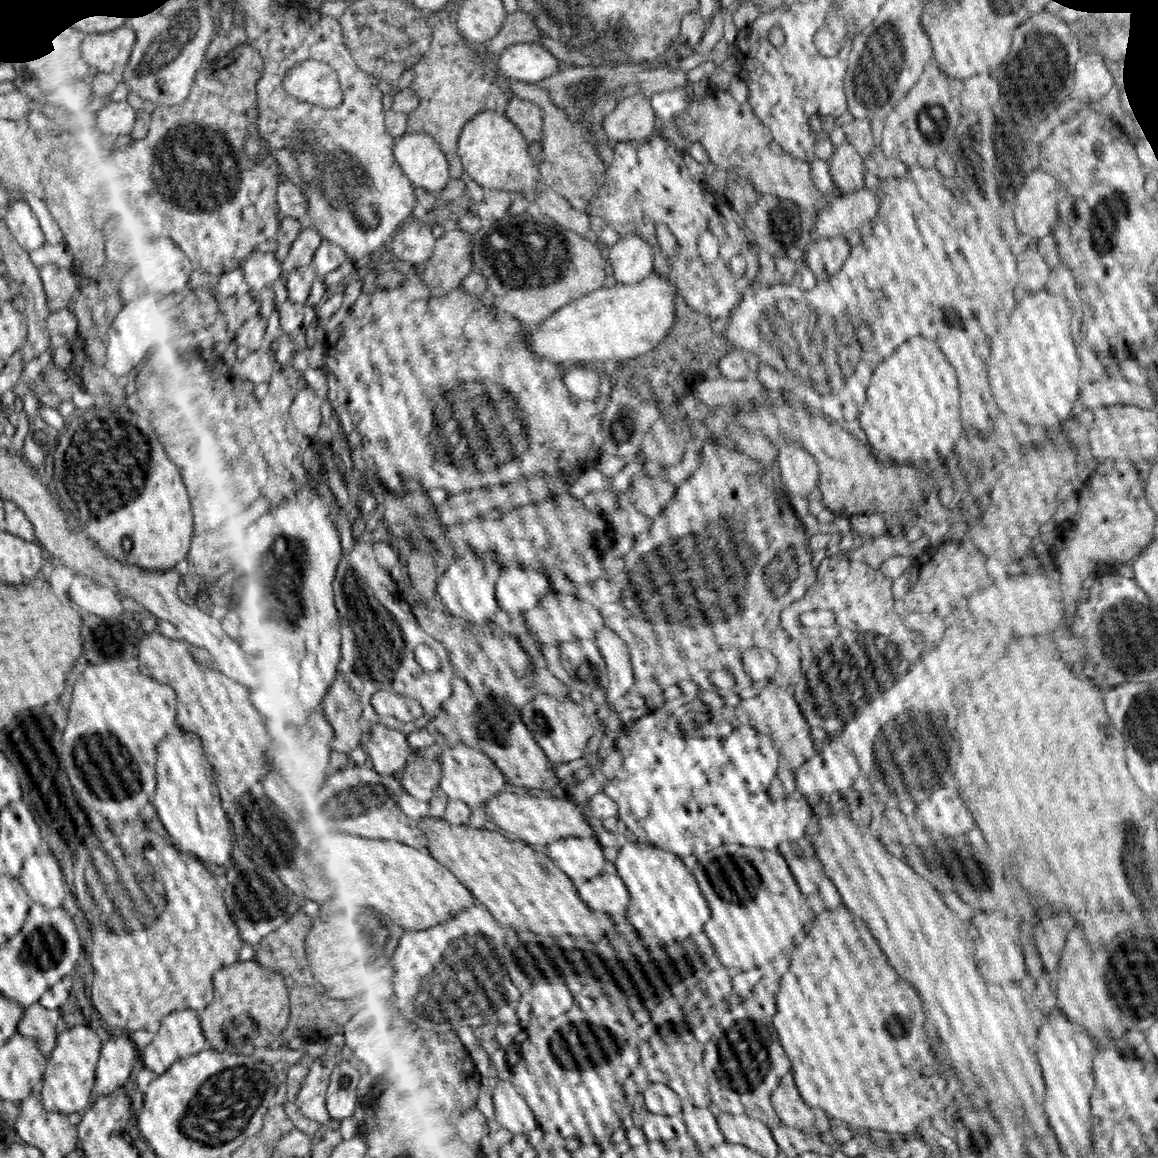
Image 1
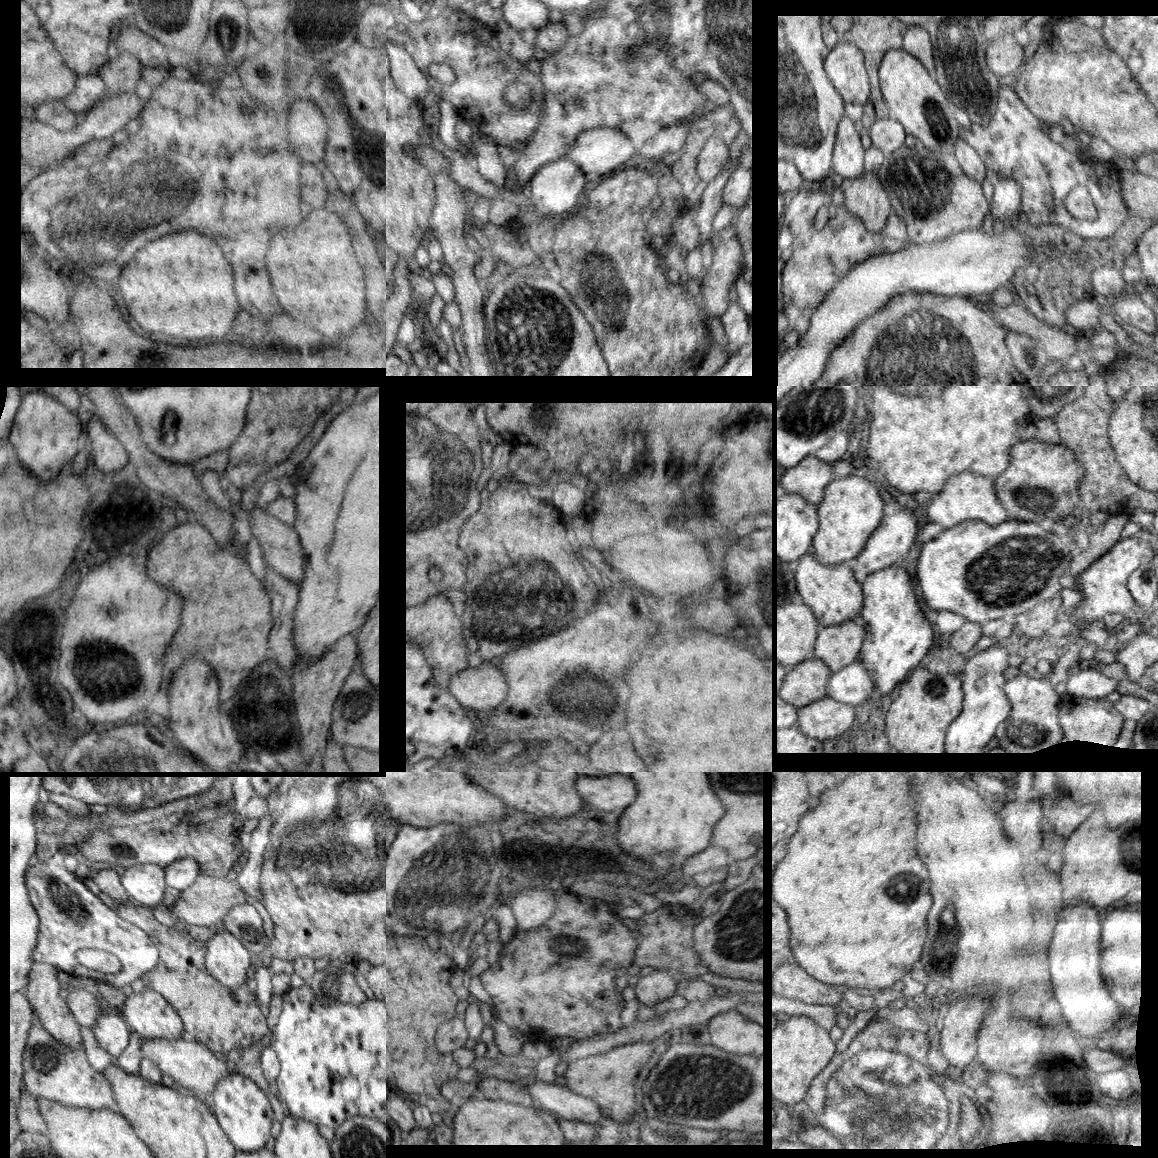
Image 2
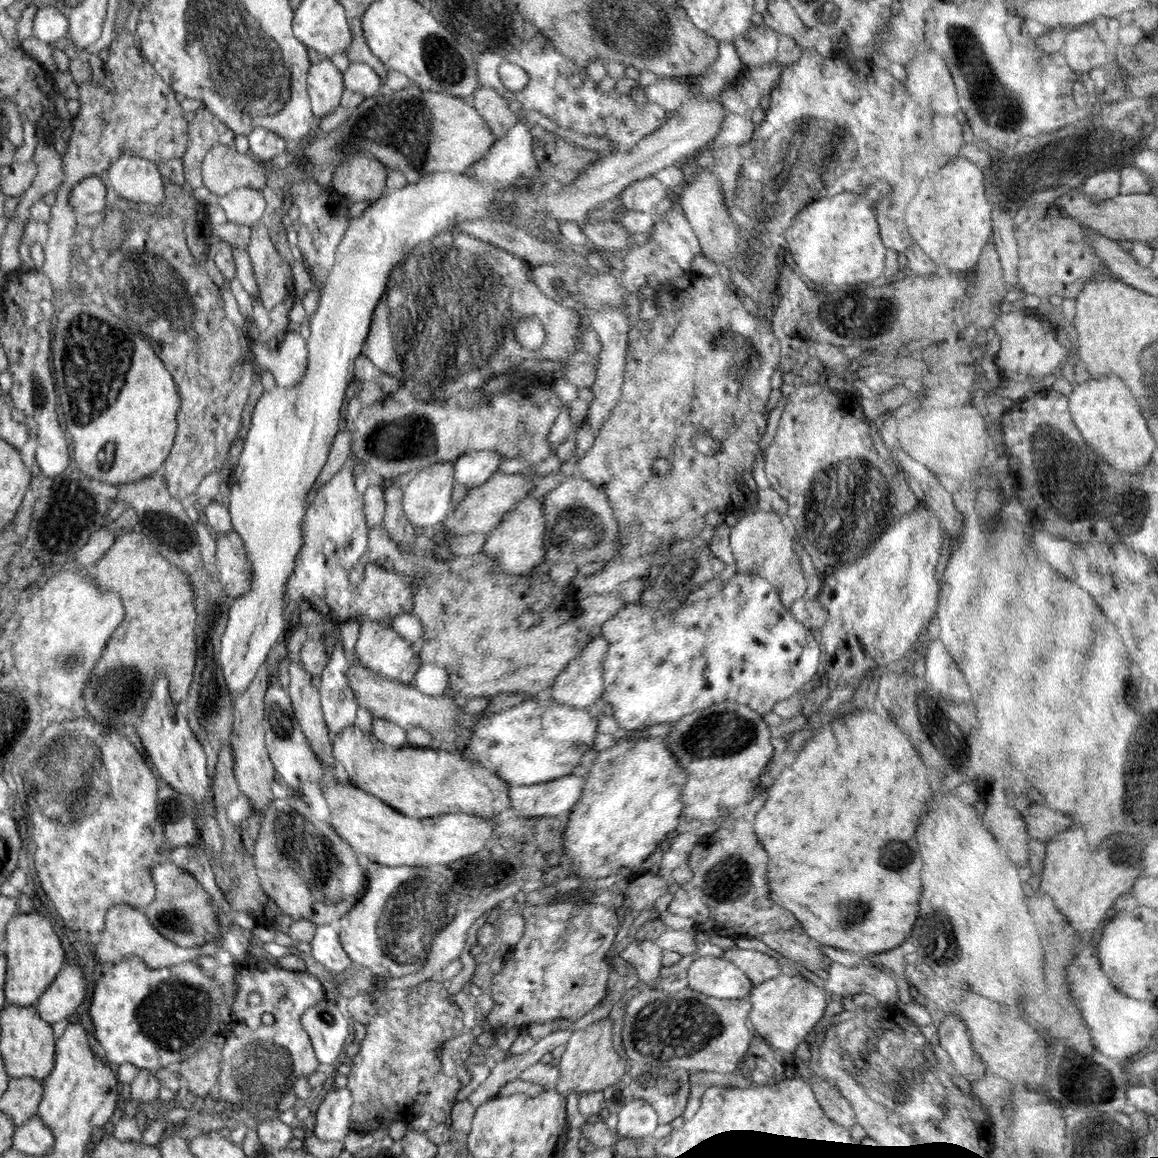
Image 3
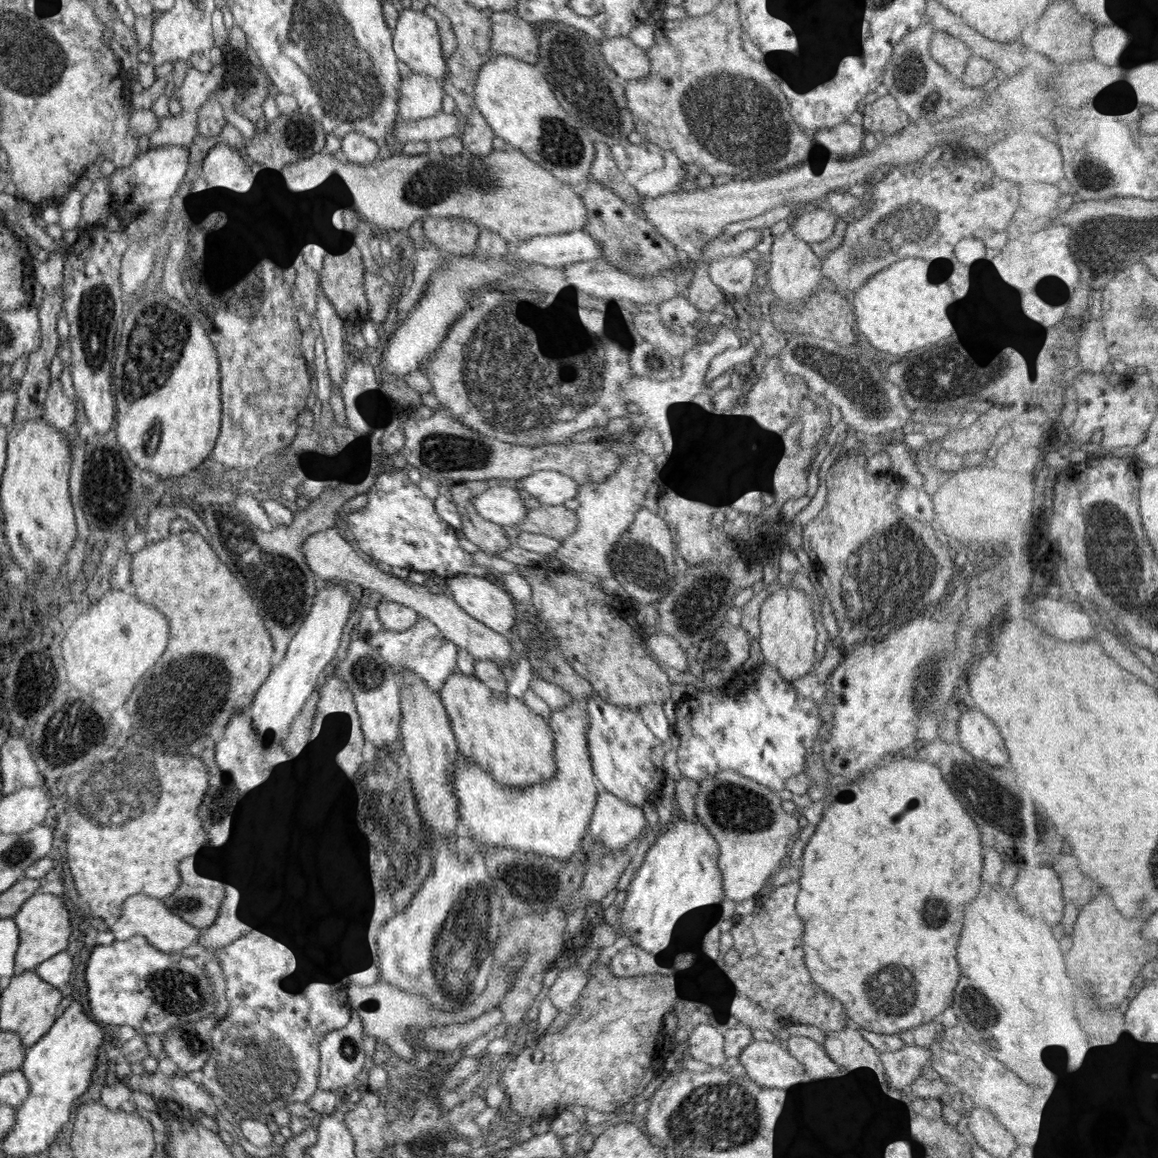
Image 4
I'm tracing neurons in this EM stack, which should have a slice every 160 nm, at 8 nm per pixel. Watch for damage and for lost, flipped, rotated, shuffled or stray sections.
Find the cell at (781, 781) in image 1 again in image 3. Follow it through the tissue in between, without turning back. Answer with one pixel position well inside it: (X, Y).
(758, 543)

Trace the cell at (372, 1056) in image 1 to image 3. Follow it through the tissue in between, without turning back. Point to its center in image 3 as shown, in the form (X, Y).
(329, 952)

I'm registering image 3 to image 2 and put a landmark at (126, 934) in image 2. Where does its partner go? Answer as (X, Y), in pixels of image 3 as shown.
(394, 560)

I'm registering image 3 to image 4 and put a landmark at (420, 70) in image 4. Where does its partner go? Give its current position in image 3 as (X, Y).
(317, 42)

